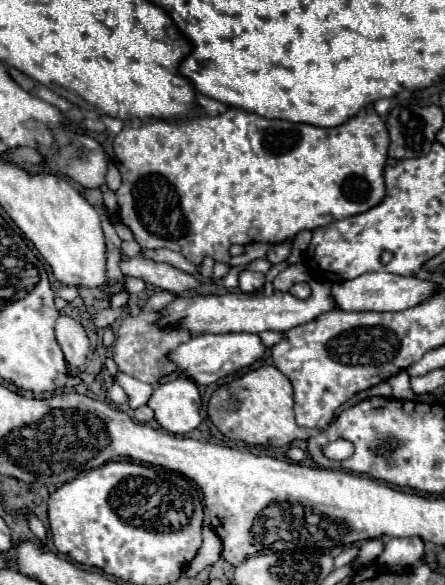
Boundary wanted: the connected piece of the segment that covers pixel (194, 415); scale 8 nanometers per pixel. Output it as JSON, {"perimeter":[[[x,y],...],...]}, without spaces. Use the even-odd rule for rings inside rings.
{"perimeter":[[[175,378],[157,386],[147,404],[161,428],[171,434],[187,434],[201,424],[201,396],[193,380]]]}

